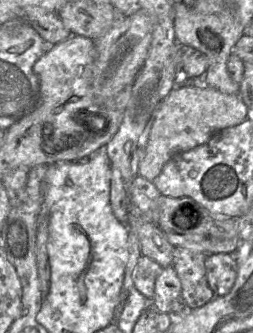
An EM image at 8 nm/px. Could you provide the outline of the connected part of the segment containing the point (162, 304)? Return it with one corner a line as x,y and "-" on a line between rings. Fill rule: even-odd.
172,265
164,267
162,272
156,278
155,291
152,303
159,313
165,312
174,315
174,314
184,314
187,310
193,310
186,309
186,306
182,301
181,281
177,275
176,270

